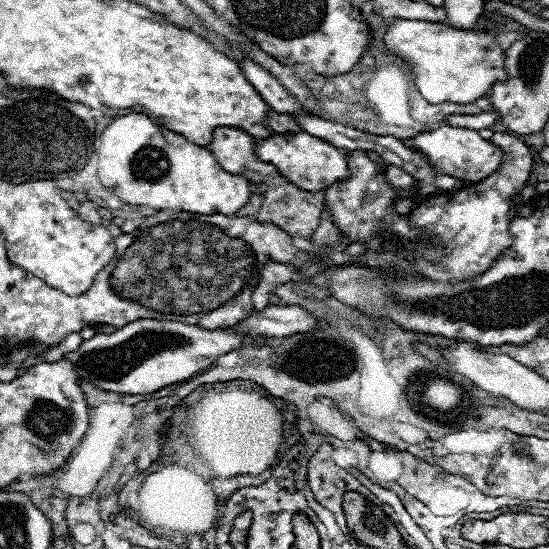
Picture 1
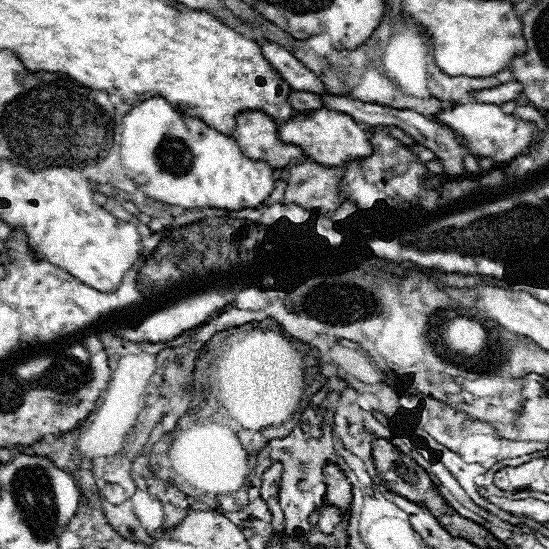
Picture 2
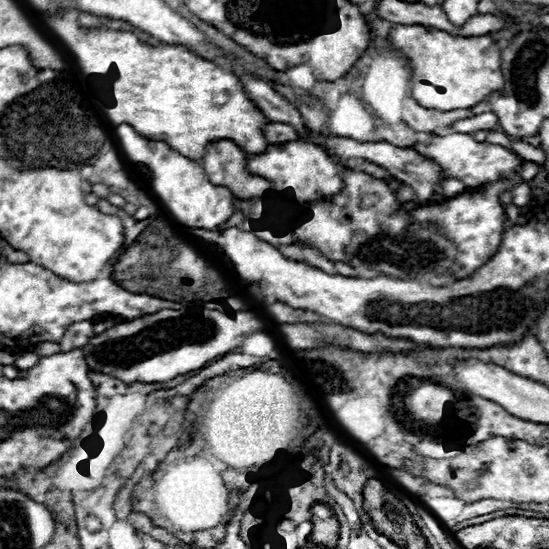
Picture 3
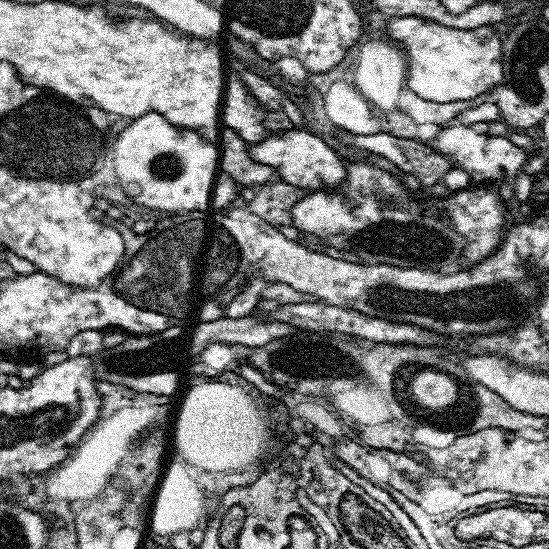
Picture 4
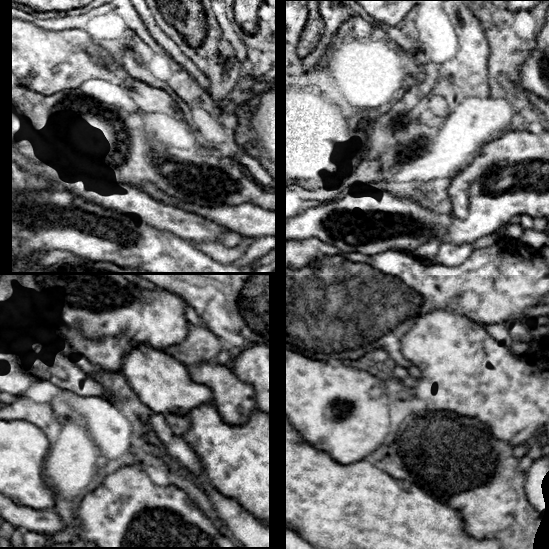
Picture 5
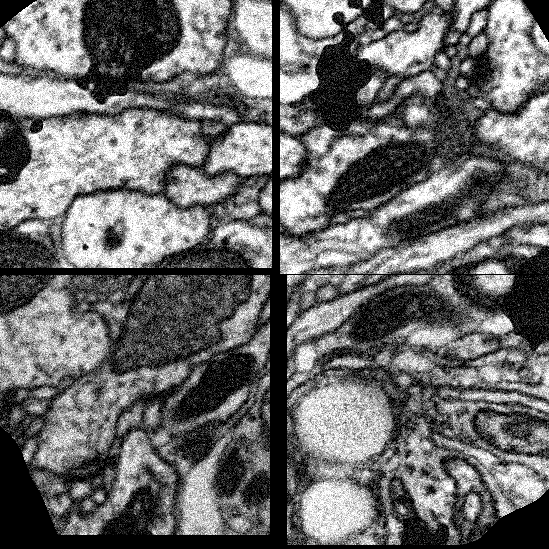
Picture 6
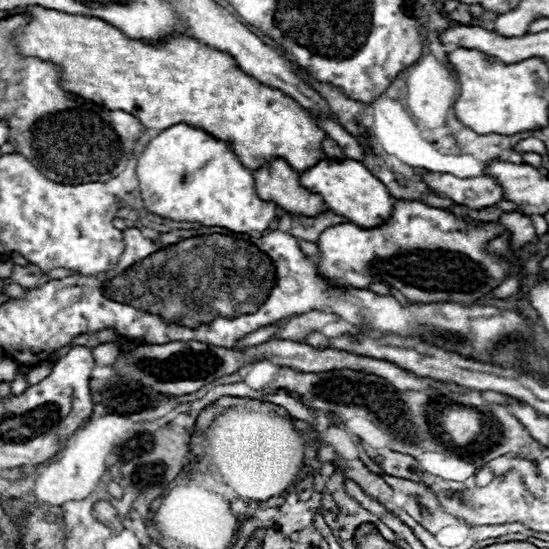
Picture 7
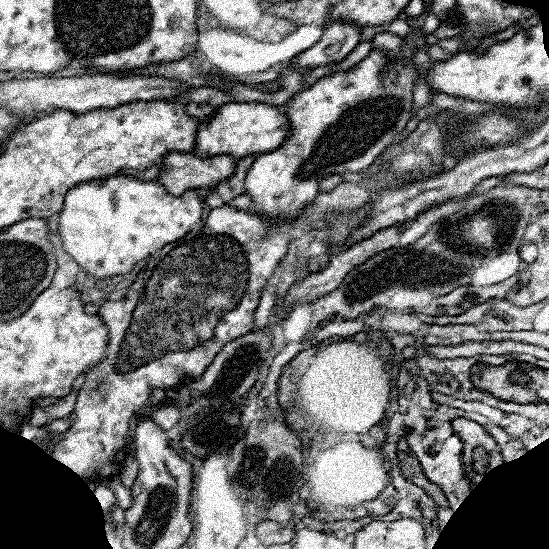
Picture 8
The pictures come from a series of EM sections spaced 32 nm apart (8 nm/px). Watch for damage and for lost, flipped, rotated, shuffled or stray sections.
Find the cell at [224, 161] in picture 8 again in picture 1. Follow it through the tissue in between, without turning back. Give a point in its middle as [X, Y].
[234, 149]

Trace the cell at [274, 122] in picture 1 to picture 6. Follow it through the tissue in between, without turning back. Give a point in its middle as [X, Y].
[211, 127]

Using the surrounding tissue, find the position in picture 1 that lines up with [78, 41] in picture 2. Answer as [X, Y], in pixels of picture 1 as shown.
[65, 58]

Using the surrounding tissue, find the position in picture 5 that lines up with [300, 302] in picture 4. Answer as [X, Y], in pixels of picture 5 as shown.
[204, 242]

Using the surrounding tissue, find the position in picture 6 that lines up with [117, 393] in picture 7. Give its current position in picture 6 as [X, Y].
[183, 444]

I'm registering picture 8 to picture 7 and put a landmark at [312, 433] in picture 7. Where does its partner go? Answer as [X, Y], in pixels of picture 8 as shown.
[372, 336]

